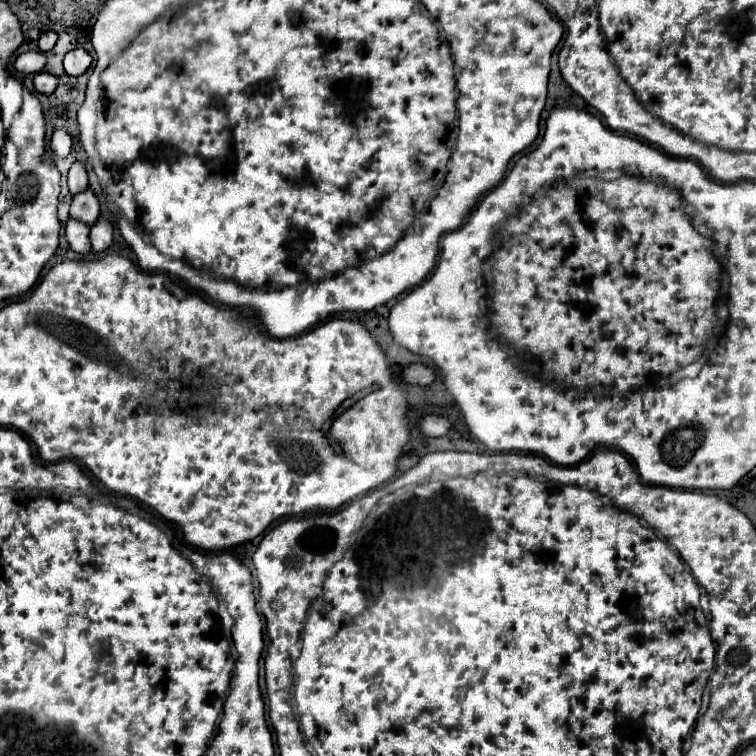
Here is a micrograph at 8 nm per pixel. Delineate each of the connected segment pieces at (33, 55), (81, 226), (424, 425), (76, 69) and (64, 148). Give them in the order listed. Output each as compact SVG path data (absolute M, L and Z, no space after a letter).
M22 52L14 66L18 72L24 72L24 74L38 74L46 64L46 56L42 52Z
M68 220L68 224L66 224L66 238L68 238L70 248L76 254L88 254L90 252L90 238L88 238L88 234L90 234L90 228L84 222Z
M424 416L418 426L426 436L444 436L450 430L450 422L442 416Z
M76 48L76 50L70 50L64 58L64 70L66 74L70 76L80 76L84 74L92 64L92 58L90 54L84 50L84 48Z
M54 130L52 134L52 140L50 140L50 148L56 156L60 158L66 158L70 154L70 148L72 148L72 138L66 130Z

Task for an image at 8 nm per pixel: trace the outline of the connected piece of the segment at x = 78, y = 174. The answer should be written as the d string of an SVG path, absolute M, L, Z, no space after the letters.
M74 162L72 168L70 168L68 188L70 188L72 196L76 196L78 192L84 192L88 188L88 174L86 174L86 170L84 170L84 166L80 162Z

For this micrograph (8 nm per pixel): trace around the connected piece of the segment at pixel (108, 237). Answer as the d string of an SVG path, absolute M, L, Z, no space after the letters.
M100 218L94 226L94 242L92 242L92 250L94 252L104 252L106 248L110 248L112 244L112 224L106 218Z

